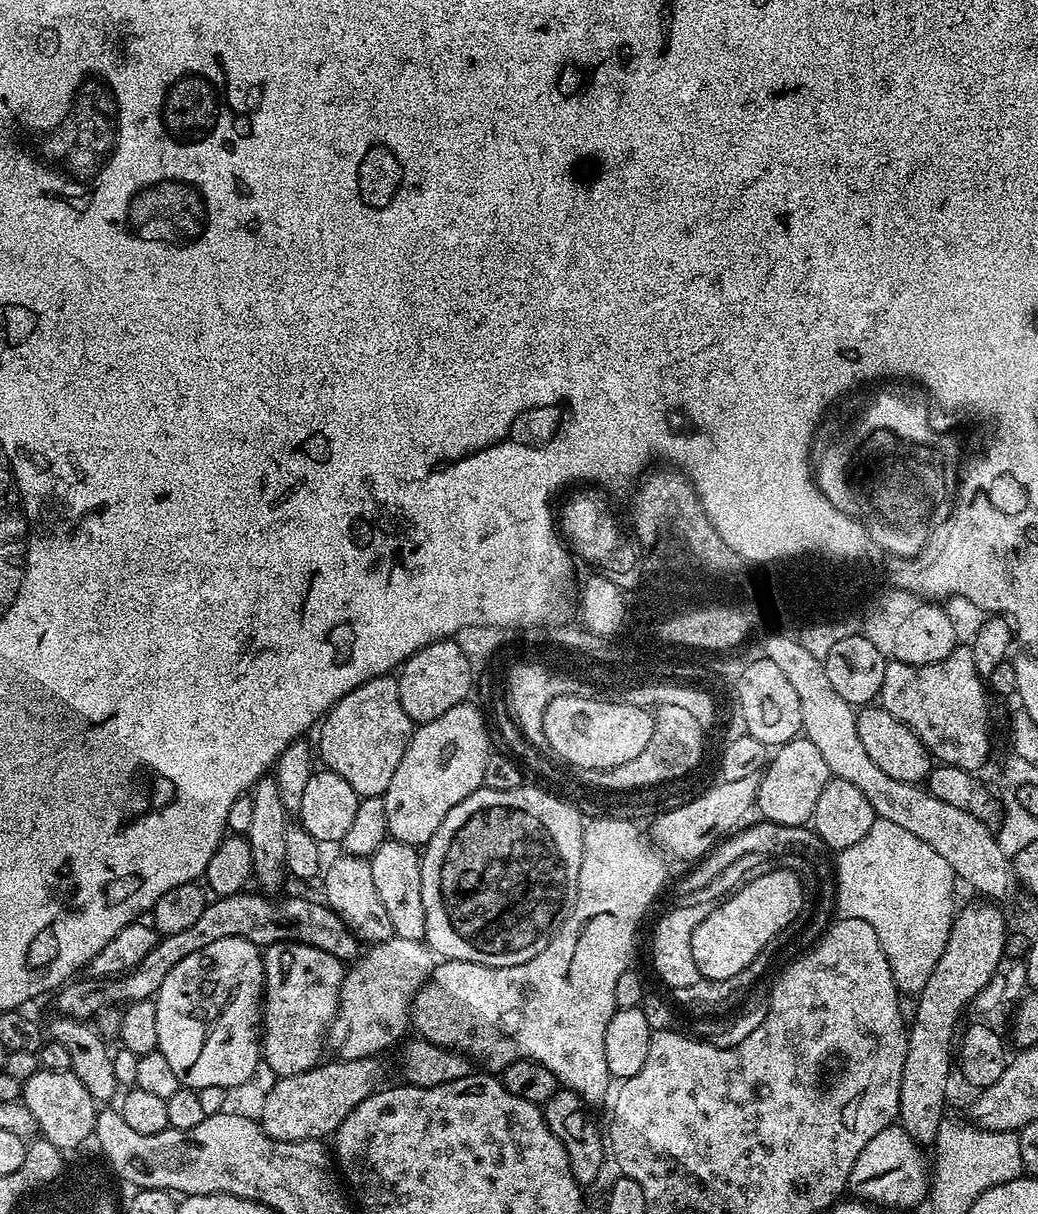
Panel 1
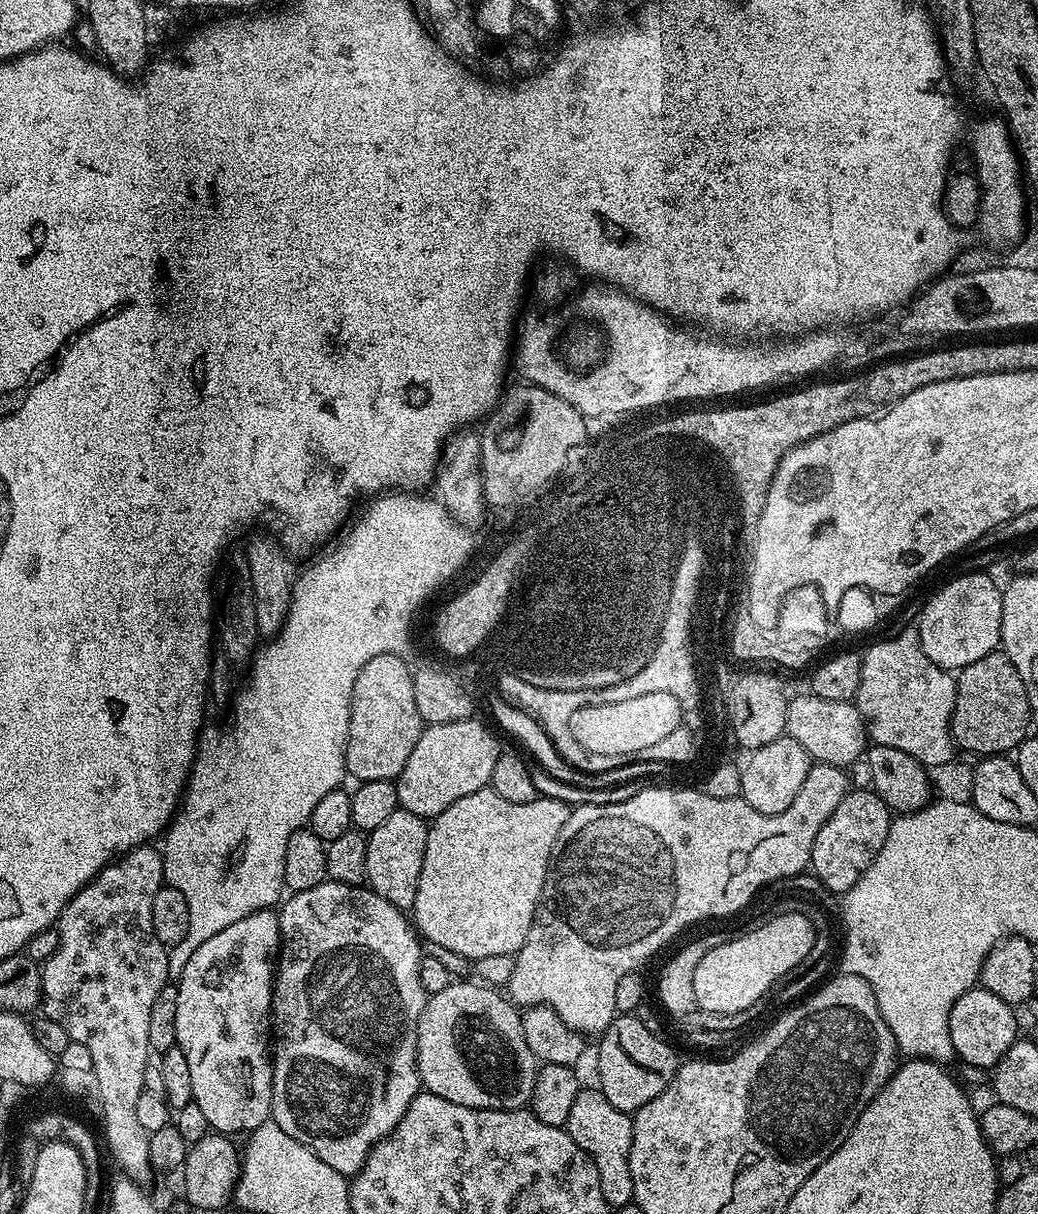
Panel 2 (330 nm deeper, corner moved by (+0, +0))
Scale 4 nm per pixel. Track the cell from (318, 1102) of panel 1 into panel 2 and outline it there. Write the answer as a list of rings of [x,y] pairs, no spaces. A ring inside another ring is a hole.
[[[453,982],[446,990],[438,990],[438,994],[427,997],[416,1027],[416,1069],[421,1085],[438,1098],[446,1098],[446,1102],[458,1102],[458,1106],[486,1110],[527,1109],[534,1094],[538,1061],[530,1046],[526,1046],[521,1013],[507,995],[500,993],[499,996],[495,987],[475,983]]]

